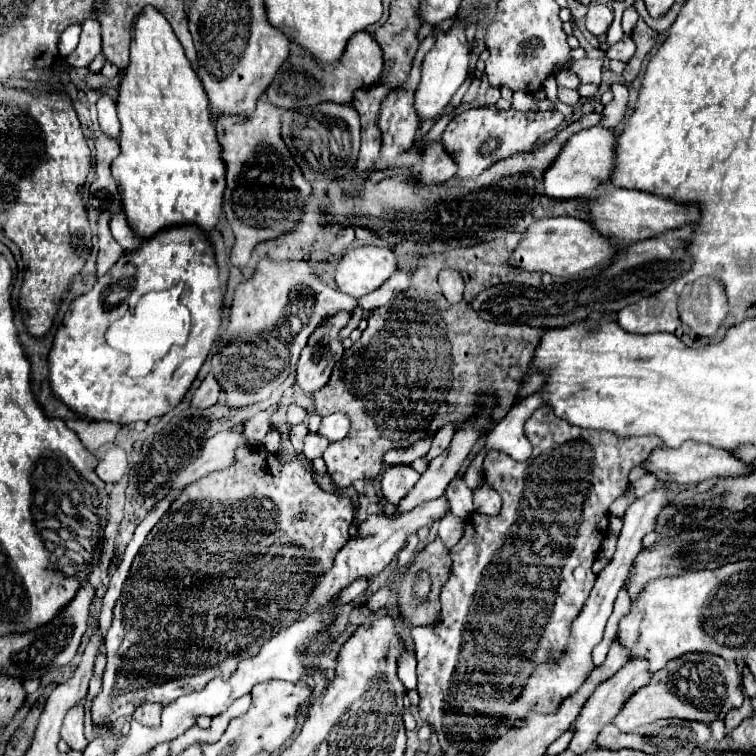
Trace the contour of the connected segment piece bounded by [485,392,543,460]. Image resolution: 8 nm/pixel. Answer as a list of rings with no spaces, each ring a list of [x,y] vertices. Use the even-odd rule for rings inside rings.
[[[535,392],[527,398],[523,398],[519,404],[515,404],[503,420],[499,420],[493,430],[485,438],[487,450],[499,448],[515,460],[527,460],[531,456],[531,444],[523,434],[525,420],[543,404],[541,392]]]

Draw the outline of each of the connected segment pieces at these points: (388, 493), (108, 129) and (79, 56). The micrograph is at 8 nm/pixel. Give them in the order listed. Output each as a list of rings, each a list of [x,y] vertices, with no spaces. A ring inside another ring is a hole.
[[[395,464],[395,468],[385,468],[383,472],[383,482],[381,482],[381,492],[383,496],[397,504],[399,500],[403,500],[403,496],[407,496],[407,492],[417,484],[419,480],[419,472],[409,466],[409,468],[403,468],[399,464]]]
[[[101,94],[101,98],[97,100],[97,120],[101,130],[111,136],[111,138],[119,138],[119,118],[117,118],[117,110],[115,110],[115,102],[111,96]]]
[[[93,14],[83,22],[81,40],[75,52],[67,56],[67,64],[69,66],[89,66],[99,52],[101,52],[101,28],[99,28],[97,16]]]

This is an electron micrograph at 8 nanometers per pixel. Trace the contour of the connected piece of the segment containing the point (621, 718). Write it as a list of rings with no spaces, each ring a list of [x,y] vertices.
[[[687,654],[671,660],[663,670],[653,674],[647,686],[641,686],[614,718],[613,724],[622,732],[633,732],[643,724],[651,724],[661,718],[681,718],[715,722],[723,718],[731,708],[739,708],[745,696],[741,690],[741,674],[735,662],[727,662],[711,654]]]

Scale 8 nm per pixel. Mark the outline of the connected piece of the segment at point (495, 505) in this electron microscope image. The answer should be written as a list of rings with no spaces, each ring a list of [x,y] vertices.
[[[481,482],[473,490],[473,504],[475,504],[477,512],[497,516],[499,510],[501,510],[501,496],[487,482]]]

